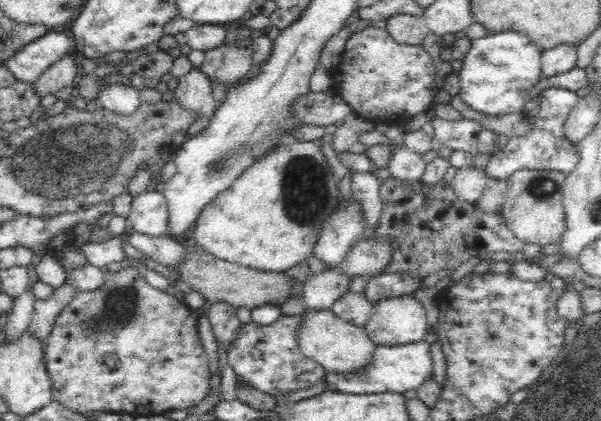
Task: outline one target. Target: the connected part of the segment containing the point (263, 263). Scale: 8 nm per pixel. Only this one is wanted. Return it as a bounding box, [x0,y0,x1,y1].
[193,140,341,271]

